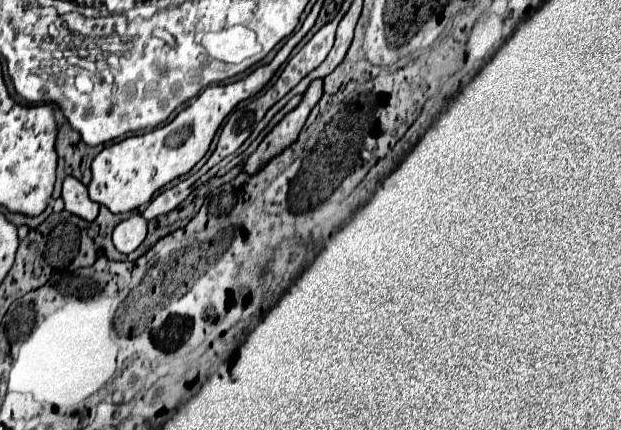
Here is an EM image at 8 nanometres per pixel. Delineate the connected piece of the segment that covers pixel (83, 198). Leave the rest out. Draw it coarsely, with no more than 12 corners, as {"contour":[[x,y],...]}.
{"contour":[[74,176],[64,178],[62,200],[70,214],[88,222],[98,216],[98,204]]}

